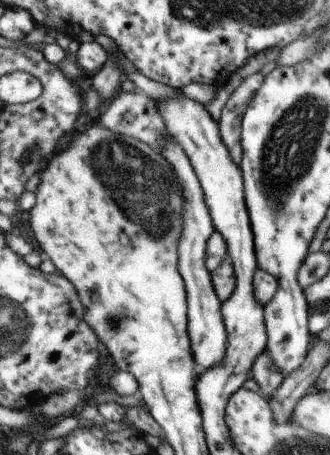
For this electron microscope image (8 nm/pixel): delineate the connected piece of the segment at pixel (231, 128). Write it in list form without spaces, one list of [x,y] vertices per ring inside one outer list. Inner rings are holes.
[[[260,72],[249,76],[231,94],[224,107],[221,109],[222,116],[218,119],[222,131],[223,141],[230,149],[234,160],[240,165],[242,162],[242,123],[243,116],[247,113],[251,100],[263,87],[266,77]]]

